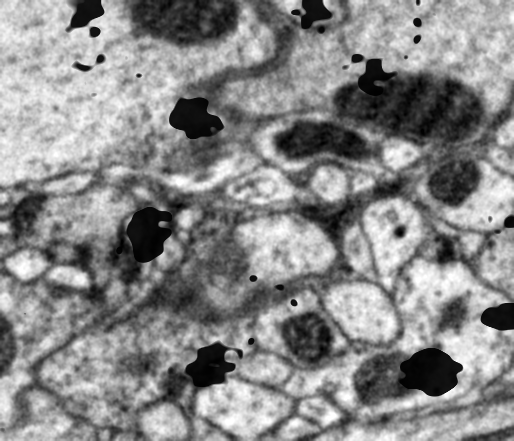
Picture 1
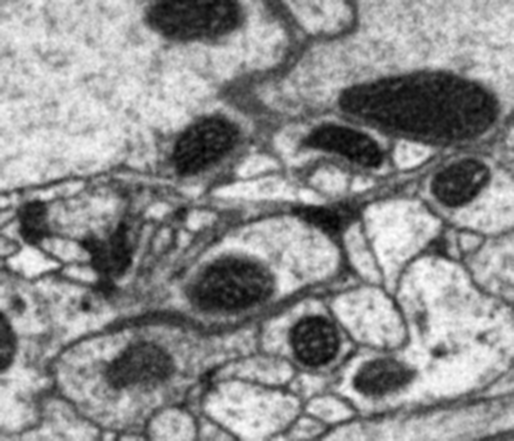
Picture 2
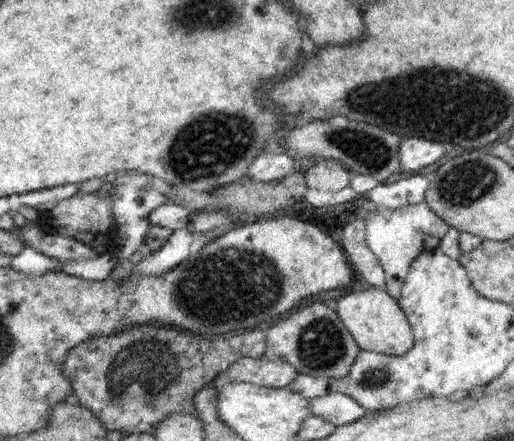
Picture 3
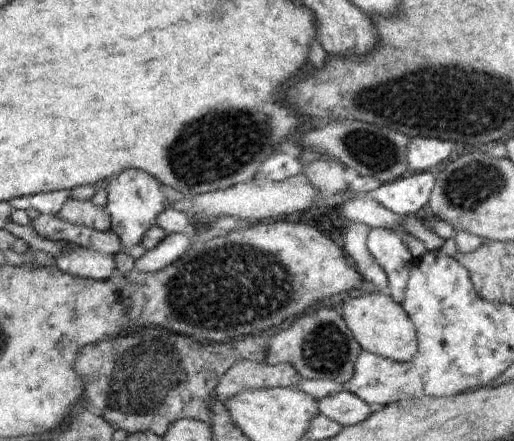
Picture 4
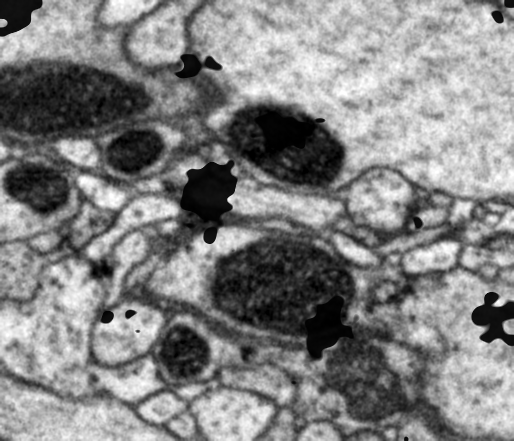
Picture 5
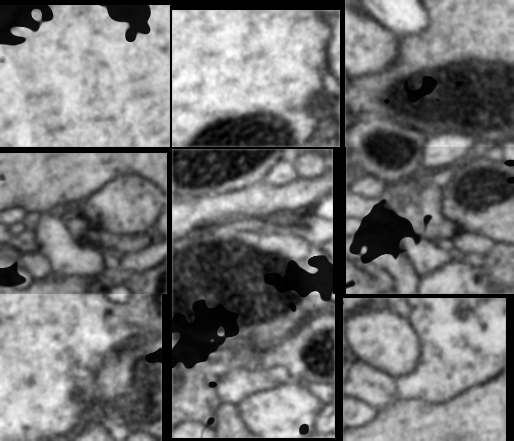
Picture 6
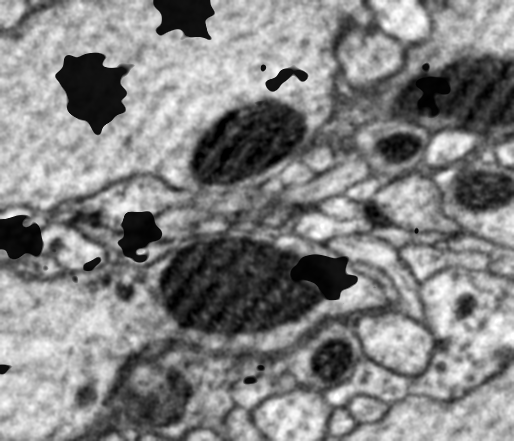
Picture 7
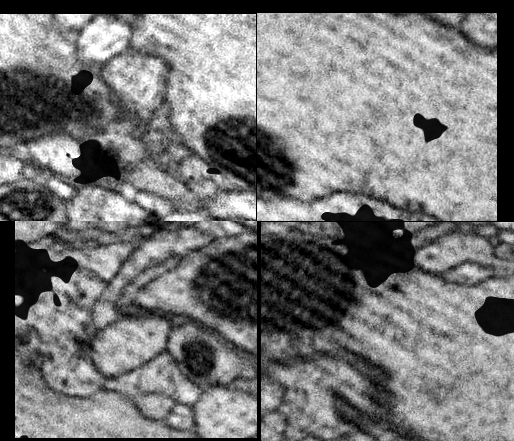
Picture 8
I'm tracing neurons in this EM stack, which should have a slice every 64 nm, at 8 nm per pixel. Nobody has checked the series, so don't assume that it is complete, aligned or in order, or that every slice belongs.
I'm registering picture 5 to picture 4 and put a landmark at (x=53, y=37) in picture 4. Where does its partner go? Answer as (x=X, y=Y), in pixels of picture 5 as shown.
(x=460, y=37)

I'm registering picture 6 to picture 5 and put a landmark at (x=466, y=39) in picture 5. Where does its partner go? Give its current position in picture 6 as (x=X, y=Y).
(x=45, y=44)

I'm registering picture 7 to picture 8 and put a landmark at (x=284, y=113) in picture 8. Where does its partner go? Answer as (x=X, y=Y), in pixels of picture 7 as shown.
(x=212, y=100)

